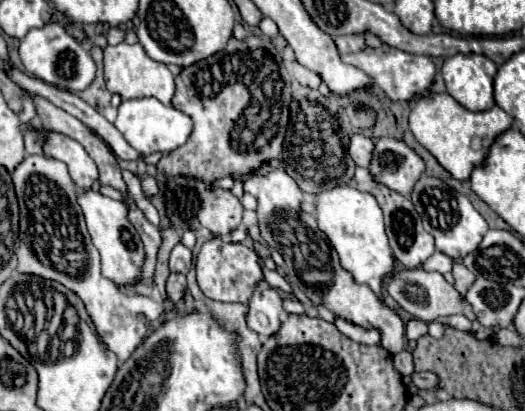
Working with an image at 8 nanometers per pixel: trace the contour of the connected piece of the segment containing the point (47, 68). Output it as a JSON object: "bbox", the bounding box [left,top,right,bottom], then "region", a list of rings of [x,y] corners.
{"bbox":[20,23,96,91],"region":[[[48,23],[40,29],[28,31],[28,35],[20,43],[20,59],[24,63],[24,69],[42,79],[48,85],[66,89],[66,91],[84,91],[96,75],[96,65],[92,55],[72,37],[68,31],[58,23]]]}

